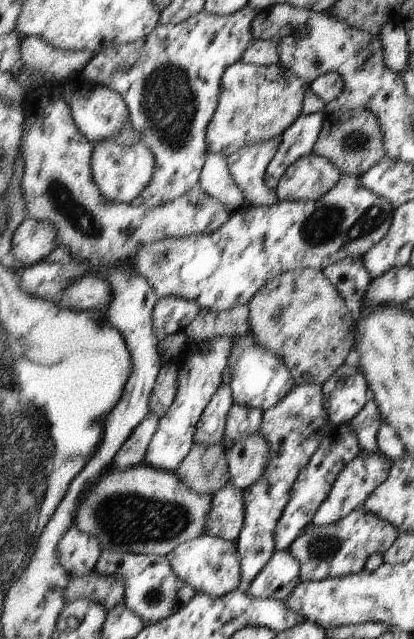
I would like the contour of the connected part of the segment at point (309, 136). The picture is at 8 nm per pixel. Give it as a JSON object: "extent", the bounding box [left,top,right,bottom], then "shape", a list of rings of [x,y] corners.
{"extent":[265,112,325,190],"shape":[[[315,112],[302,113],[295,123],[281,137],[278,151],[267,167],[265,185],[276,190],[280,177],[295,161],[313,153],[318,138],[325,125],[325,114]]]}

